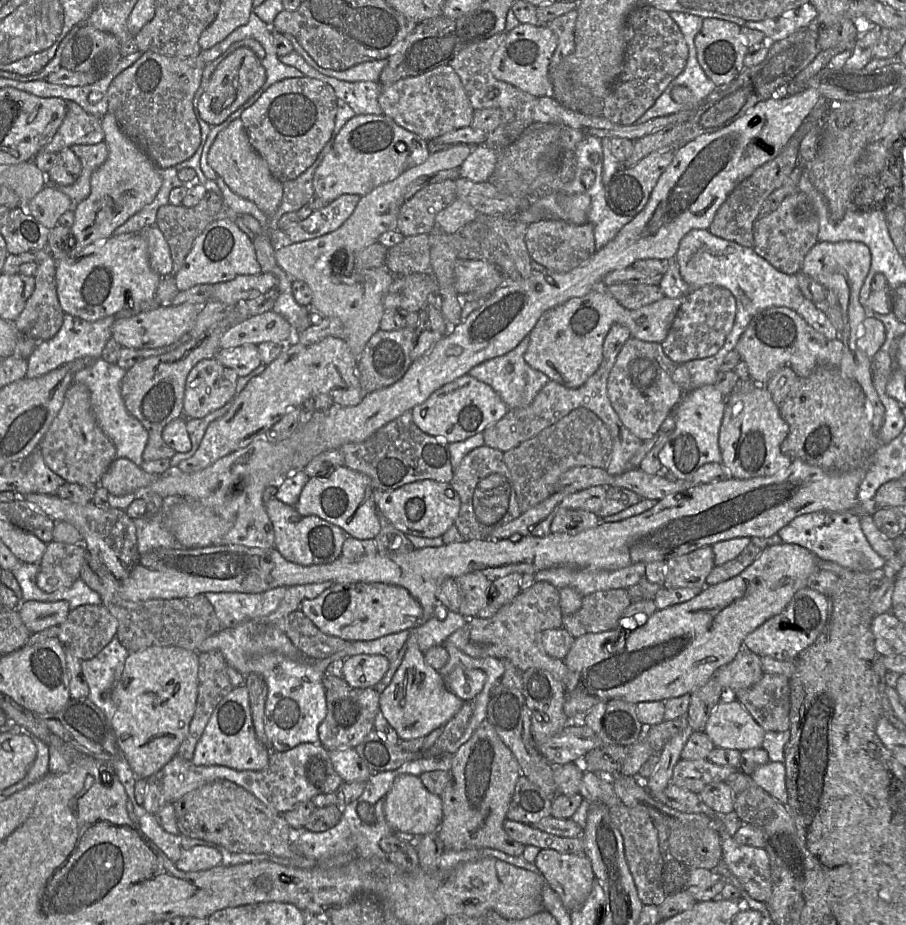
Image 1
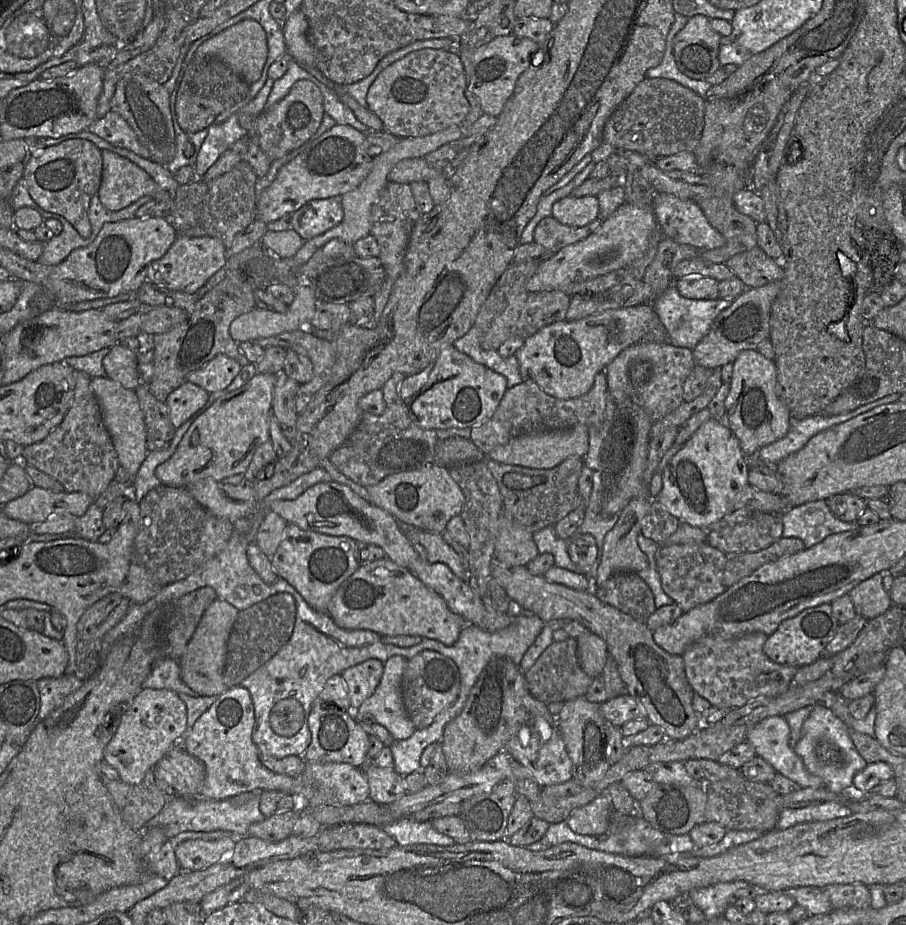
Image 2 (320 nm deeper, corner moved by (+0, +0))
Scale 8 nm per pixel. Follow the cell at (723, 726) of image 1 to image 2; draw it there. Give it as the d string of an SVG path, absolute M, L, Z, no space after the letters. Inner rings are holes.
M784 716L767 717L750 727L746 741L777 773L798 783L801 787L821 788L820 777L808 772L801 757L789 744L790 727Z

